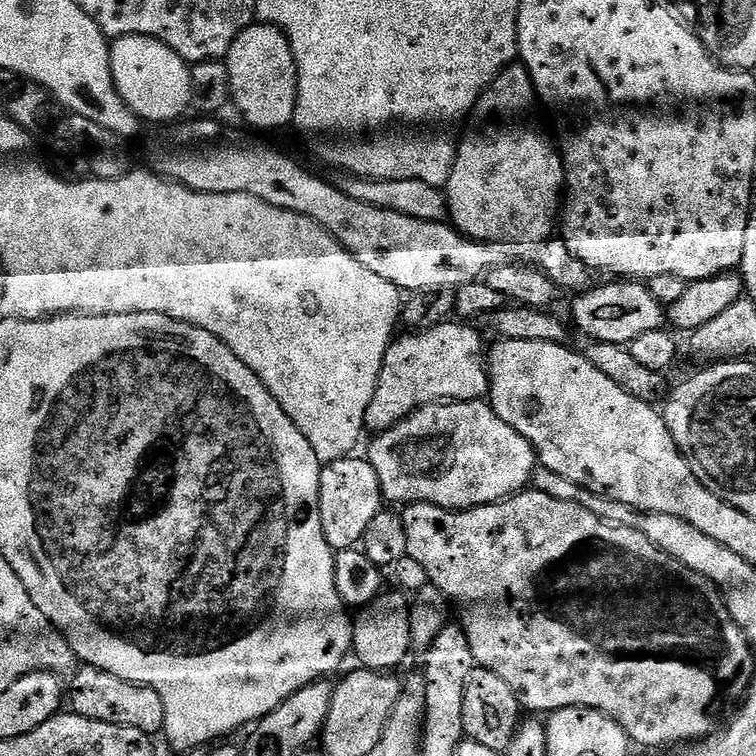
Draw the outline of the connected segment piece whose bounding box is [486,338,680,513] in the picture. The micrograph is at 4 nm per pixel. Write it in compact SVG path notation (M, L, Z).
M503 338L497 339L495 342L497 344L493 348L491 345L486 356L488 375L490 377L491 406L498 414L498 418L502 418L502 422L506 422L514 430L518 430L518 434L522 434L522 438L526 438L532 443L539 463L543 467L549 468L554 474L562 474L562 478L566 478L566 482L574 482L586 490L597 492L600 496L608 496L612 500L617 500L620 504L625 504L627 508L635 508L638 512L665 511L664 456L676 458L680 456L680 451L666 426L663 415L657 409L655 412L652 409L655 407L649 401L634 398L626 390L622 390L622 386L610 382L610 378L606 378L606 374L602 374L602 370L598 370L598 366L594 366L584 357L583 351L571 352L568 346L555 344L554 342L518 342L517 340L505 340Z

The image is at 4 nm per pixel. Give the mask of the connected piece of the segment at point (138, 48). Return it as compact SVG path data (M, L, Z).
M149 36L115 37L111 41L110 51L114 86L118 94L122 94L126 106L130 106L141 121L176 122L185 115L183 112L192 104L192 69L187 60L170 50L170 46Z

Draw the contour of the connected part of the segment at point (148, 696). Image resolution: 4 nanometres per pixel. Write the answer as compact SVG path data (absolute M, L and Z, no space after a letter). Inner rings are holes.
M89 664L77 667L71 673L66 688L66 700L71 711L82 718L96 719L98 722L116 723L118 726L137 727L149 734L156 734L164 727L164 707L162 698L152 688L144 684L131 684L114 674Z

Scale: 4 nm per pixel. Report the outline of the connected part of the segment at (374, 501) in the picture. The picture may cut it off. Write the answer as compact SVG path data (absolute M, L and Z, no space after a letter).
M345 458L323 465L320 470L320 517L322 534L336 552L355 548L366 534L366 526L382 509L378 474L367 458Z

